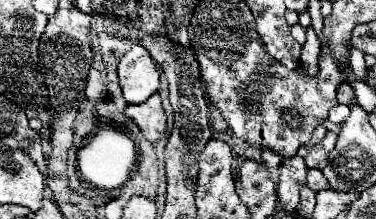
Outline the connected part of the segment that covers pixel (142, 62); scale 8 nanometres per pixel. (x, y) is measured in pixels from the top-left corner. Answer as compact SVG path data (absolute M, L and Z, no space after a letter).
M133 46L119 60L119 84L127 104L141 104L159 88L159 72L143 46Z

